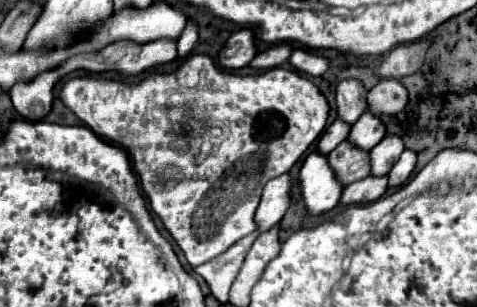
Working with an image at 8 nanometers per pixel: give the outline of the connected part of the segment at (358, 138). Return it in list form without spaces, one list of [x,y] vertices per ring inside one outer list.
[[[365,111],[359,121],[353,123],[351,127],[351,143],[363,147],[363,149],[373,149],[383,137],[387,135],[387,127],[381,121],[379,115],[373,115],[371,111]]]

